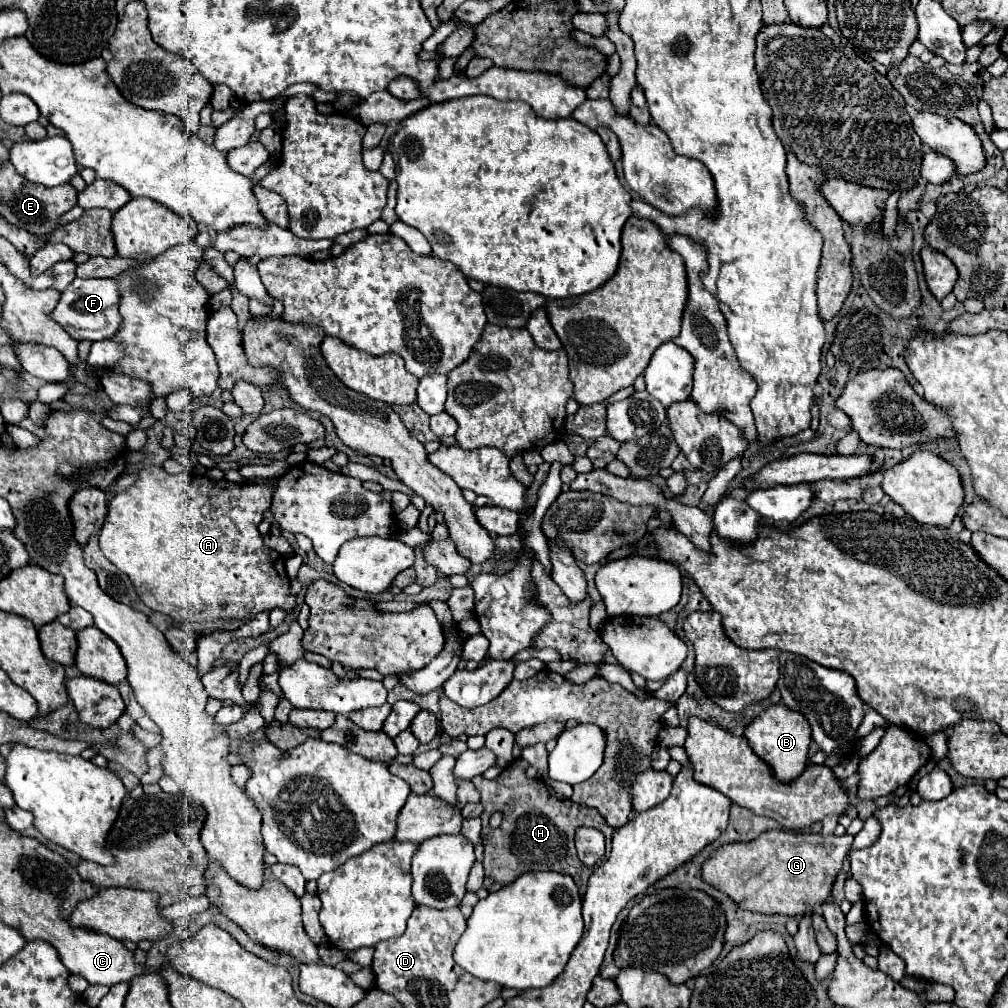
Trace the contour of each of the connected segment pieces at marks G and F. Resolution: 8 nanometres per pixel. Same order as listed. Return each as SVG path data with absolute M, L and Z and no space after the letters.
M768 830L752 842L726 844L704 864L702 878L728 894L742 908L760 914L804 916L822 906L832 892L842 862L852 850L852 836L796 834L790 830Z
M74 278L70 286L62 292L58 306L52 312L52 318L76 340L106 340L114 338L122 328L120 308L120 290L114 278Z

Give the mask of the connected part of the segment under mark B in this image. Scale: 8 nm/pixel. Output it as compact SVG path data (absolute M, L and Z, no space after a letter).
M772 704L764 712L760 712L756 718L752 718L752 722L744 730L744 736L748 744L752 746L752 750L764 762L770 764L778 780L784 780L784 782L794 780L808 762L808 748L812 742L808 720L804 718L804 714L788 710L784 704Z

